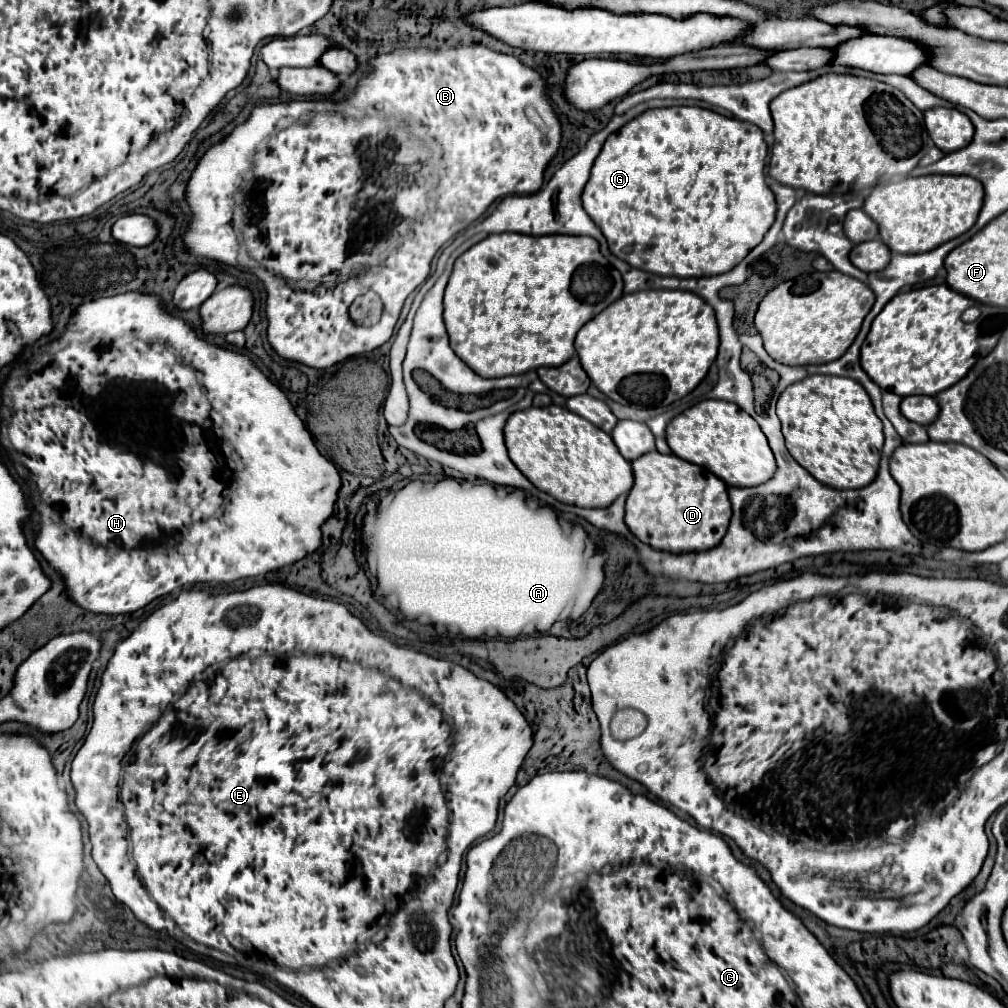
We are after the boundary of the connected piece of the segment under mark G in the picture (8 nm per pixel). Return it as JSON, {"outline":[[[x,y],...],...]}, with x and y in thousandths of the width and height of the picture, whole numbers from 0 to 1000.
{"outline":[[[660,106],[660,108],[644,108],[624,120],[614,130],[606,132],[600,140],[594,156],[590,158],[590,164],[586,168],[586,178],[580,184],[578,189],[578,205],[584,211],[584,215],[590,219],[590,223],[598,229],[604,247],[608,253],[618,257],[620,261],[652,271],[652,273],[666,273],[666,275],[699,275],[699,273],[715,273],[725,269],[729,263],[733,263],[741,251],[751,245],[757,239],[759,229],[767,223],[771,213],[771,201],[767,197],[767,189],[759,182],[759,156],[761,156],[761,142],[757,138],[757,130],[747,126],[747,122],[733,120],[729,116],[719,116],[703,108],[695,106]]]}

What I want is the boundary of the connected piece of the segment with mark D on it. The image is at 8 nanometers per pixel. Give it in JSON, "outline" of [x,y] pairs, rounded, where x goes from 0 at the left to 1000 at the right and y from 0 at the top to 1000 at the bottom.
{"outline":[[[654,447],[640,449],[634,455],[630,455],[626,461],[630,471],[630,481],[620,497],[620,519],[628,531],[632,531],[638,539],[650,545],[664,549],[699,547],[715,539],[725,515],[725,499],[721,493],[721,481],[713,473],[709,473],[699,463],[688,461],[668,449],[658,451]]]}

